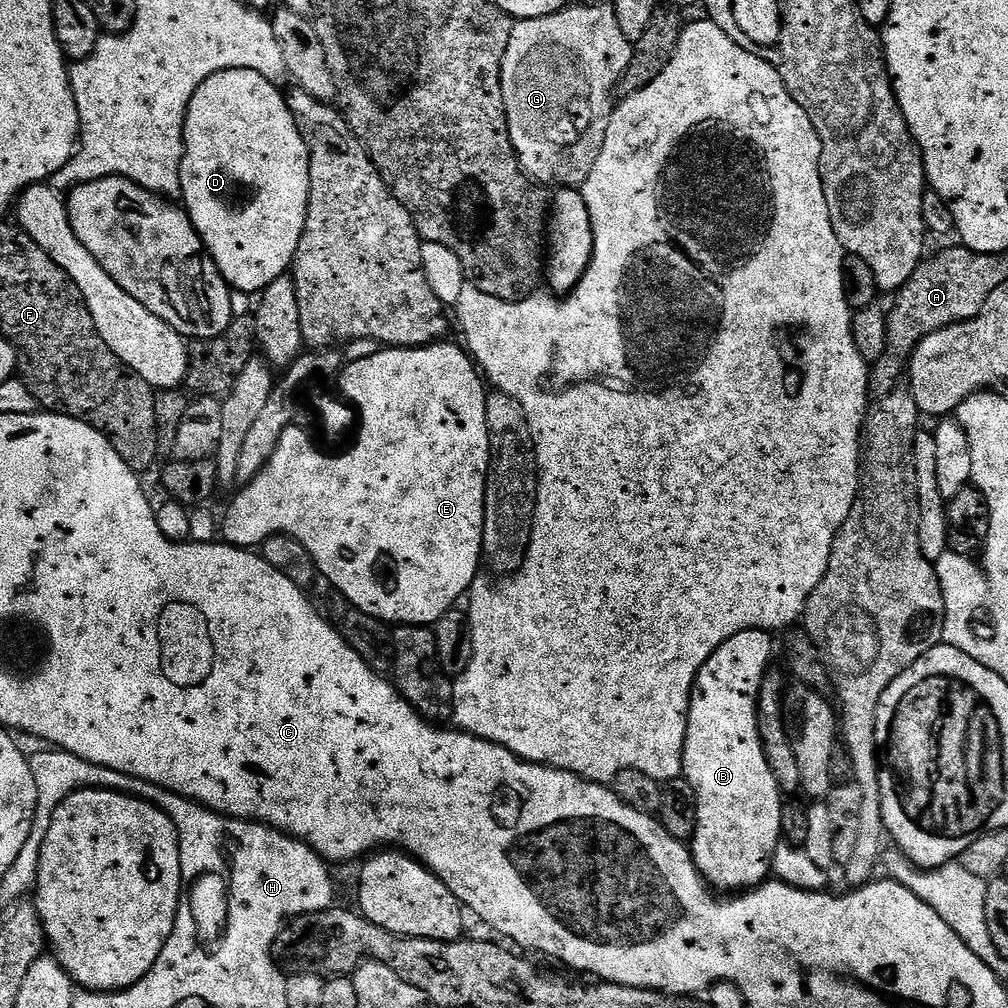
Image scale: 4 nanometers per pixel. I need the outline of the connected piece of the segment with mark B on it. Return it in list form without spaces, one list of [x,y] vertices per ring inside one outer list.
[[[751,628],[722,642],[722,646],[713,650],[697,669],[686,707],[682,776],[688,779],[692,796],[696,799],[696,812],[694,808],[694,819],[690,824],[690,859],[700,871],[700,878],[705,885],[724,894],[746,890],[763,881],[769,875],[772,854],[782,836],[781,813],[772,812],[774,780],[767,771],[760,772],[759,766],[744,753],[761,751],[759,730],[756,728],[757,696],[765,673],[770,668],[768,659],[772,656],[771,636],[763,628]]]

